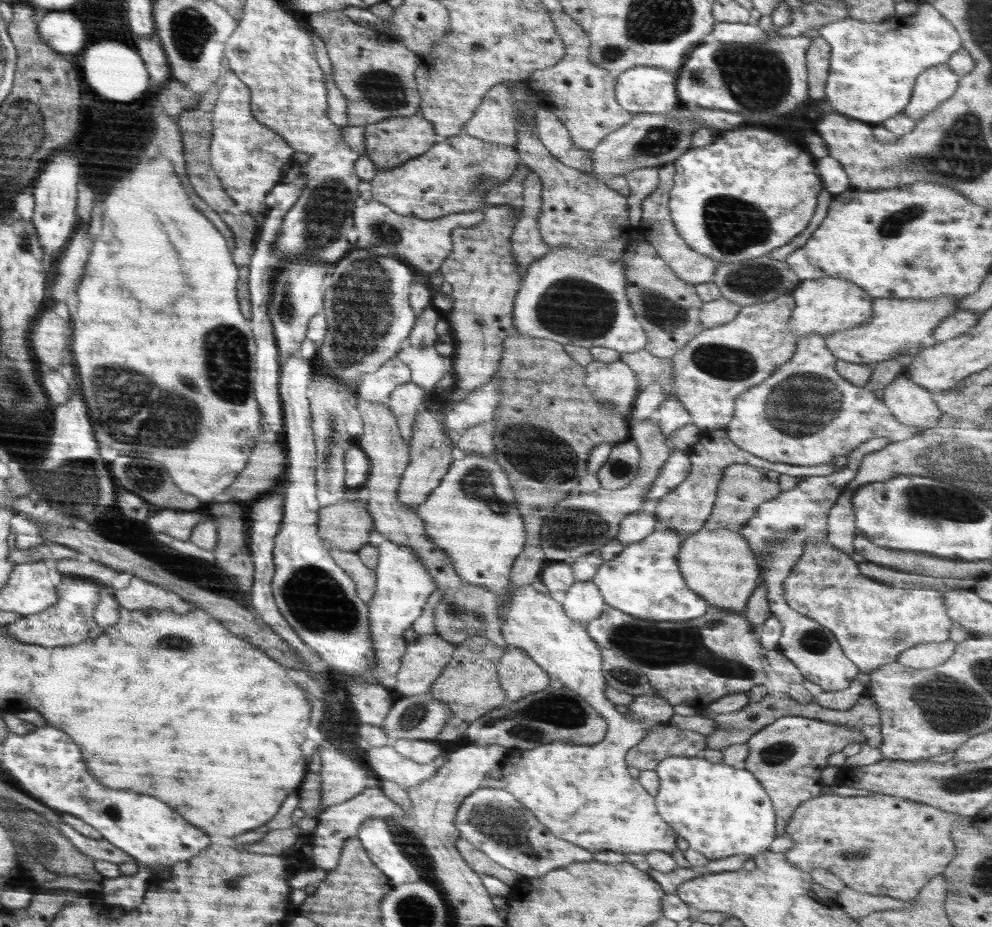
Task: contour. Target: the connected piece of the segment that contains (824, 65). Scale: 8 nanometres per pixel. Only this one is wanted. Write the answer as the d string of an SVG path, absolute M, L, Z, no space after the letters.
M822 37L812 39L805 56L810 99L824 98L826 79L828 79L828 73L830 73L831 55L832 47L830 47L828 41Z

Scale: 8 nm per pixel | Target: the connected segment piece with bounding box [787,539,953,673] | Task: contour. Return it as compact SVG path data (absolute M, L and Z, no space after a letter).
M806 539L804 553L787 582L788 604L796 612L811 617L832 631L844 654L861 673L869 673L876 668L897 662L898 656L918 644L944 642L949 639L953 621L944 608L944 592L938 590L904 590L888 588L875 576L864 574L862 566L850 558L848 553L838 550L824 539Z

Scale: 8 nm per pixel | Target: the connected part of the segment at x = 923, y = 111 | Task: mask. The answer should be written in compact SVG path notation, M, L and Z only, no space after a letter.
M946 63L924 69L916 77L912 100L904 107L904 112L917 121L928 116L954 94L960 78Z

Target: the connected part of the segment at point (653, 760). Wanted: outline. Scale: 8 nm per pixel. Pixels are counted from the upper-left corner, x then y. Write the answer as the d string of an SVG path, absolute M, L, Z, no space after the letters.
M670 723L656 725L648 734L626 752L626 766L634 766L639 771L655 770L657 764L669 756L696 757L704 750L706 736L691 729L679 729Z

